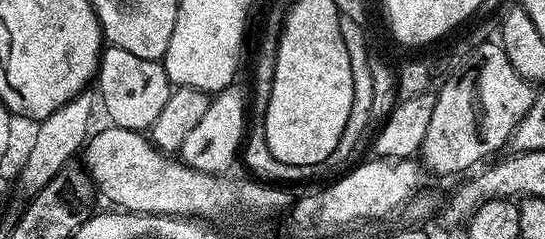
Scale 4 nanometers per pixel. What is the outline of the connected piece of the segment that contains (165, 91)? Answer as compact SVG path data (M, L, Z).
M108 45L99 56L97 86L98 82L97 98L102 113L103 110L107 113L106 121L112 126L140 132L150 131L153 120L157 120L161 108L165 108L173 89L162 61L141 60L141 56L133 56L133 52L113 45Z

